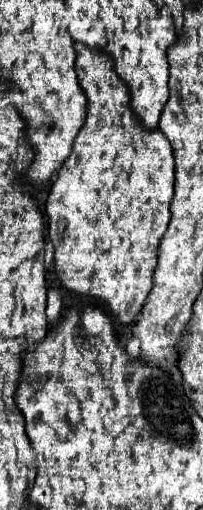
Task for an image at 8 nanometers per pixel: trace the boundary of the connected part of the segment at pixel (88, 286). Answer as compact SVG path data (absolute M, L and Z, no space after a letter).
M76 43L74 47L76 47L76 75L78 75L82 91L88 97L88 115L86 115L84 127L80 129L80 133L78 133L78 137L76 137L76 141L72 145L70 157L62 163L60 171L58 171L58 177L56 177L54 185L52 185L48 201L46 201L46 213L48 213L48 221L50 221L48 233L50 233L50 239L54 243L54 269L56 269L58 281L68 291L100 299L104 303L104 307L112 313L112 317L118 323L128 325L140 313L140 309L144 307L144 301L146 301L150 289L152 289L152 273L154 273L156 263L158 263L158 257L156 257L158 243L160 243L160 239L166 233L166 227L170 223L170 201L172 201L172 195L174 195L174 155L172 155L172 147L170 147L166 135L160 129L154 129L154 131L146 129L138 121L138 117L134 115L134 111L130 107L128 87L114 71L114 59L110 55L106 55L102 49L94 49L94 47L88 47L88 45L82 45L82 43Z

